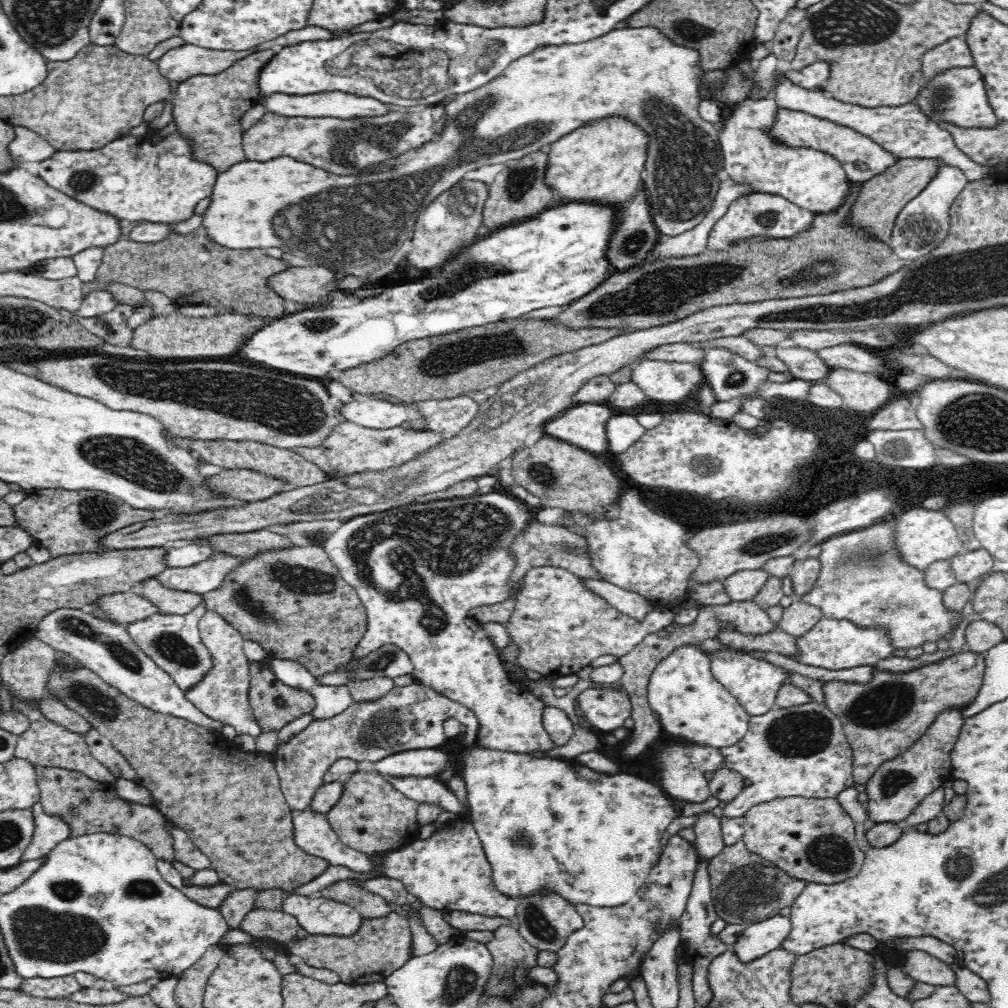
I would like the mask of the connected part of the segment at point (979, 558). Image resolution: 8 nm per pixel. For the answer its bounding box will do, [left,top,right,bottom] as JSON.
[951,550,994,583]

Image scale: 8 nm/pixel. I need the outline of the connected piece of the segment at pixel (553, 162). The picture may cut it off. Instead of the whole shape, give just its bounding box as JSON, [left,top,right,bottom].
[546,115,651,206]

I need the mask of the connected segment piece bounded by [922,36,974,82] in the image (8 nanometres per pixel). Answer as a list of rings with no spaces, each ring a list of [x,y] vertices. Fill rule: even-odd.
[[[963,36],[950,38],[924,53],[922,58],[924,81],[929,81],[936,74],[948,68],[966,68],[974,66],[971,50]]]

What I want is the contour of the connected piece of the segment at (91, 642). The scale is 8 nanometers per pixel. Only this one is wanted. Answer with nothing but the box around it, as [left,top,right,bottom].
[34,607,222,733]

